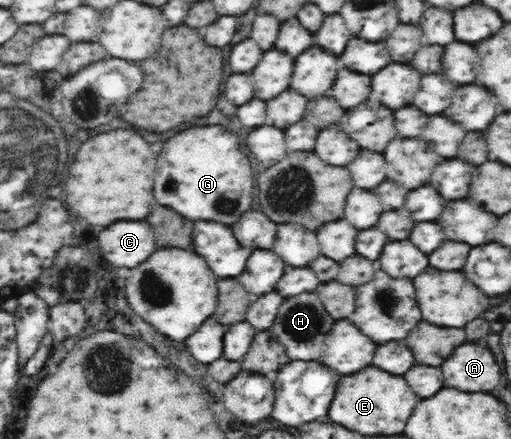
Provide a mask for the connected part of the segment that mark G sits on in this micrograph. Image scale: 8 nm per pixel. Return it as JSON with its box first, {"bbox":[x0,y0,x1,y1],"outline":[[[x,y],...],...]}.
{"bbox":[155,125,253,223],"outline":[[[221,125],[211,127],[193,127],[183,133],[177,133],[175,137],[167,139],[159,159],[157,159],[157,173],[155,173],[155,199],[161,205],[167,205],[181,213],[187,219],[199,221],[219,221],[219,223],[235,223],[249,207],[253,199],[253,169],[245,153],[241,151],[239,137],[231,131],[227,131]]]}

